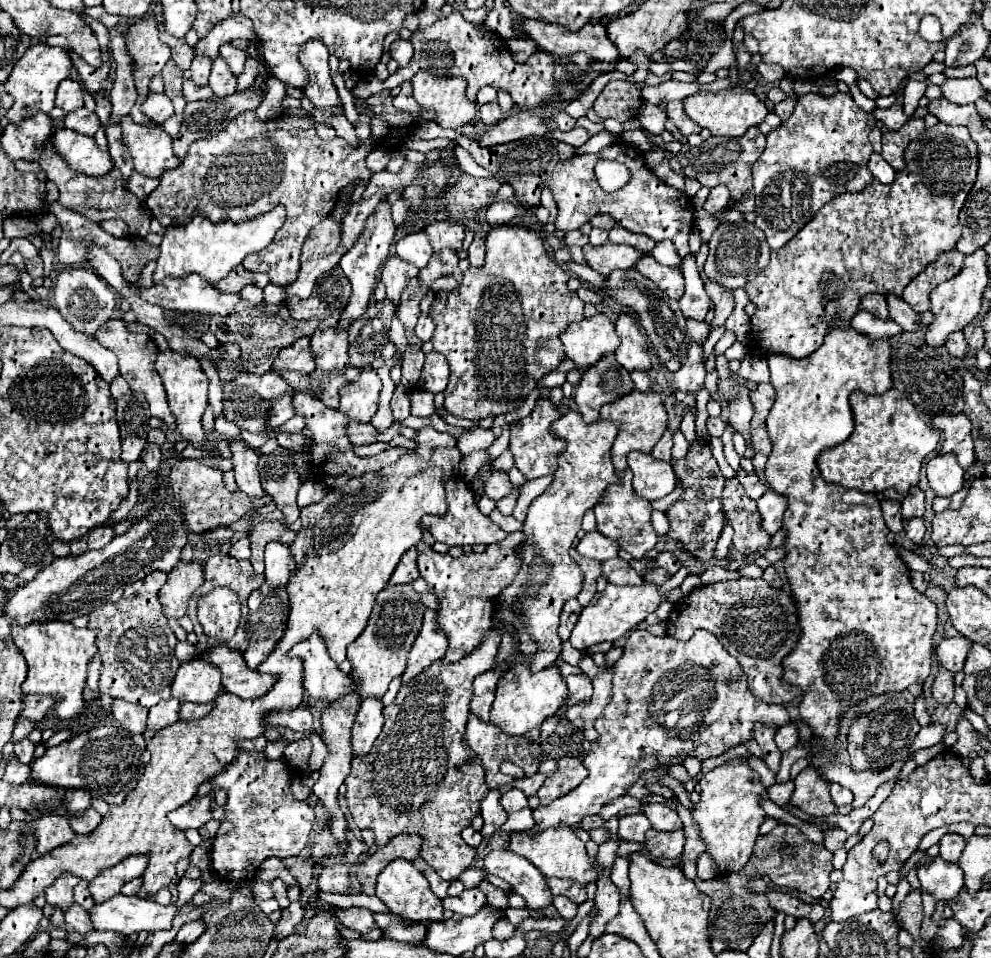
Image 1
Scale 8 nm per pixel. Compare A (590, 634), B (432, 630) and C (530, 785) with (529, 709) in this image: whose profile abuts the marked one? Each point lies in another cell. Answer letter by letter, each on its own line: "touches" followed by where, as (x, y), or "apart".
A: apart
B: apart
C: apart

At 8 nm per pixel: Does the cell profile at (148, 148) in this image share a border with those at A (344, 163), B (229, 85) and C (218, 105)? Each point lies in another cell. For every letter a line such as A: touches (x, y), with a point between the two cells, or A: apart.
A: touches (169, 168)
B: apart
C: touches (174, 151)

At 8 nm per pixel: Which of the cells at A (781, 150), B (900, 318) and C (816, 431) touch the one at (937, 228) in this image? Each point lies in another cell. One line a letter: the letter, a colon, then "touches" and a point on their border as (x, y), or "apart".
A: touches (818, 211)
B: touches (894, 294)
C: touches (806, 355)

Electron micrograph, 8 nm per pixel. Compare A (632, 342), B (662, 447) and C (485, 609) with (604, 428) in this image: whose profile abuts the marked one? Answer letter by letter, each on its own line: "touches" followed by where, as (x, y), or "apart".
A: apart
B: apart
C: touches (518, 567)

